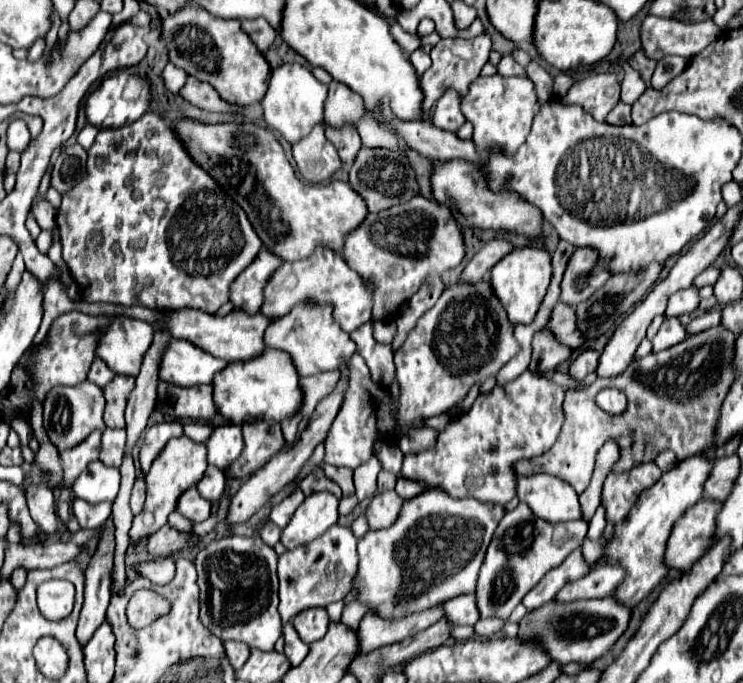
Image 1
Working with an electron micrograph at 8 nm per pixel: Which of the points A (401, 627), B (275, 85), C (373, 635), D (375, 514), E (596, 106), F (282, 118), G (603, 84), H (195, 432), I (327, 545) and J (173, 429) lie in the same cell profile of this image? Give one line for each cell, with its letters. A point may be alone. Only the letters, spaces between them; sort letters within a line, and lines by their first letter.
A C
B F
D
E G
H
I
J

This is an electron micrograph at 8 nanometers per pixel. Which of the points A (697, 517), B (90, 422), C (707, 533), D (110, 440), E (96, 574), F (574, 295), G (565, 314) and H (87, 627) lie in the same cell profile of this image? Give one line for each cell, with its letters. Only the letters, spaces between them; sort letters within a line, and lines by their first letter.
A C
B
D
E H
F
G

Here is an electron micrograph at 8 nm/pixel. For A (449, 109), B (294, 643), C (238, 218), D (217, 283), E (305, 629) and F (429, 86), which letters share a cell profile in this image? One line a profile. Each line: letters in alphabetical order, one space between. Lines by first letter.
A
B
C D
E
F

